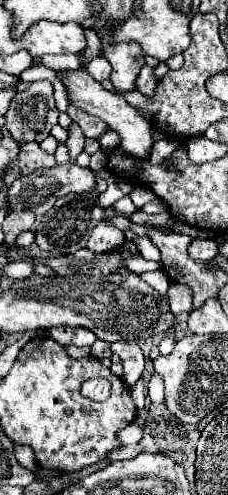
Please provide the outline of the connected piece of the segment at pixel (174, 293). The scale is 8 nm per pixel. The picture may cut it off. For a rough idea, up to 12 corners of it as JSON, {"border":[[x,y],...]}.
{"border":[[171,282],[169,306],[175,316],[193,310],[187,284]]}

